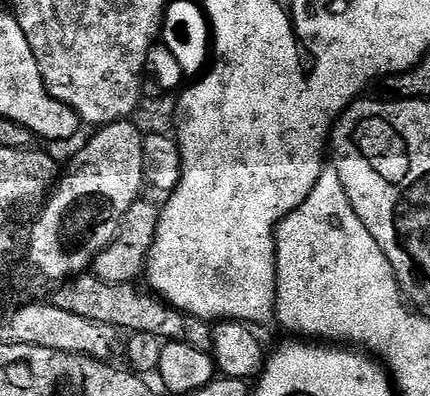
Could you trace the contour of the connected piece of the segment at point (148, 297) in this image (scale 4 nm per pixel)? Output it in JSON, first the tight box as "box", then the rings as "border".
{"box":[54,272,212,352],"border":[[[85,272],[75,278],[69,278],[68,281],[59,283],[55,287],[56,298],[54,305],[62,308],[65,312],[72,312],[74,316],[82,316],[85,320],[94,320],[98,324],[115,326],[121,331],[136,333],[152,333],[154,337],[167,342],[185,342],[191,348],[196,348],[205,352],[212,348],[212,329],[209,323],[203,322],[201,318],[195,318],[192,314],[183,314],[181,310],[175,310],[167,302],[157,298],[154,294],[145,289],[139,290],[139,285],[129,284],[126,286],[115,286],[106,284],[98,280],[91,273]]]}

